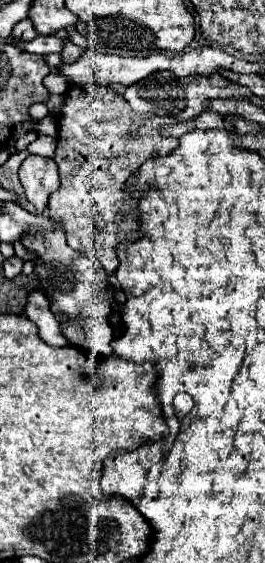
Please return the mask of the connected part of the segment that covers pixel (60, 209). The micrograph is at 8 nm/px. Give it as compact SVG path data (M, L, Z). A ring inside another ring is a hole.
M72 86L66 92L64 108L58 114L58 148L54 154L54 162L58 164L60 172L60 190L50 196L48 212L54 220L62 224L68 244L74 250L82 252L86 258L96 258L98 264L110 274L118 268L118 242L136 242L138 238L142 238L138 222L138 200L124 192L126 180L140 168L140 164L144 164L154 154L168 154L178 146L176 138L166 138L158 134L164 124L170 124L170 118L134 112L130 104L108 86Z

